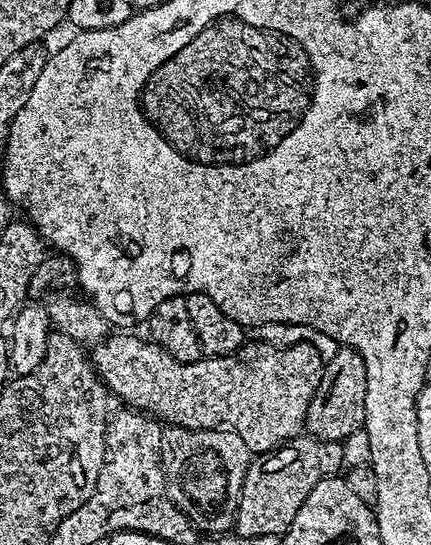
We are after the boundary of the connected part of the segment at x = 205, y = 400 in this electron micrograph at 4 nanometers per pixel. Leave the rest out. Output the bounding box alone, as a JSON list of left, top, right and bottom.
[93,334,325,454]

